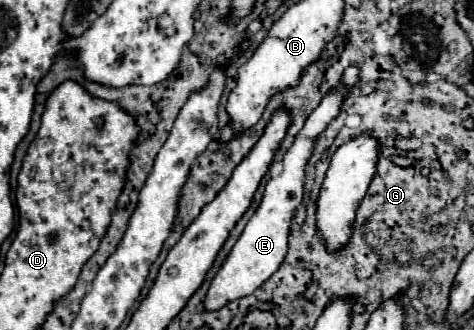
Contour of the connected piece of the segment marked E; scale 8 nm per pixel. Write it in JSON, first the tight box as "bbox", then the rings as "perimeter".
{"bbox":[204,66,358,310],"perimeter":[[[350,66],[344,76],[342,76],[342,86],[332,90],[330,94],[324,96],[324,100],[320,102],[320,106],[308,116],[302,132],[296,136],[294,144],[290,146],[290,150],[286,152],[282,164],[284,164],[284,172],[278,178],[272,178],[266,184],[266,192],[264,198],[256,210],[256,214],[250,218],[250,222],[246,224],[242,236],[238,238],[236,246],[232,248],[230,256],[226,258],[226,262],[222,264],[222,268],[218,270],[216,278],[210,284],[208,296],[204,300],[204,308],[206,310],[218,310],[224,304],[248,296],[252,294],[258,286],[262,286],[282,264],[286,252],[288,252],[288,228],[290,228],[290,220],[294,216],[294,210],[298,208],[298,204],[302,202],[302,186],[304,186],[304,166],[312,154],[312,146],[316,136],[328,126],[328,122],[340,112],[340,104],[346,96],[346,88],[354,86],[358,82],[358,68]]]}

